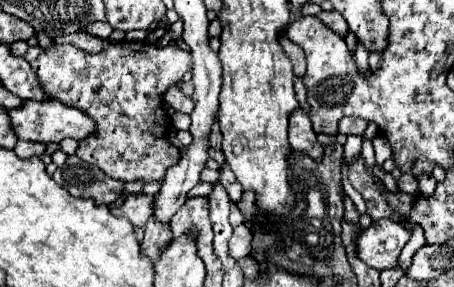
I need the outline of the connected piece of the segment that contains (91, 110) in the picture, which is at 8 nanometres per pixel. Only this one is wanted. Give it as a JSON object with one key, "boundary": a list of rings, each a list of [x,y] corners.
{"boundary":[[[122,42],[122,44],[110,44],[106,50],[102,50],[96,56],[86,54],[84,50],[62,44],[46,48],[34,62],[32,68],[36,72],[36,78],[40,82],[40,88],[48,98],[60,100],[62,104],[68,104],[72,108],[80,108],[82,112],[88,112],[92,120],[96,120],[96,136],[88,136],[90,142],[78,142],[76,156],[88,158],[92,164],[96,164],[104,174],[122,180],[122,182],[158,182],[160,176],[164,176],[166,168],[176,164],[180,150],[170,144],[168,128],[170,118],[164,110],[162,96],[164,92],[174,86],[186,72],[192,70],[192,56],[190,52],[178,48],[176,44],[158,46],[150,42]]]}

